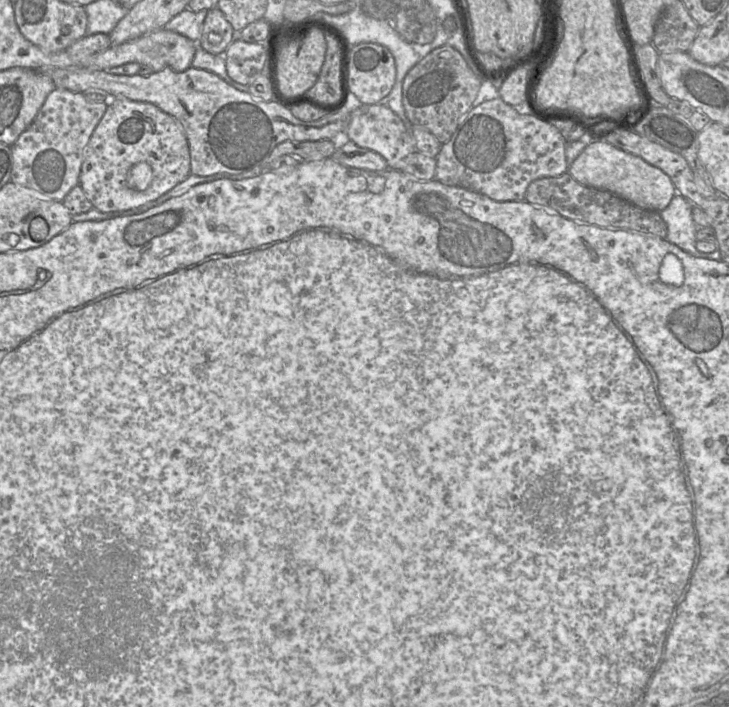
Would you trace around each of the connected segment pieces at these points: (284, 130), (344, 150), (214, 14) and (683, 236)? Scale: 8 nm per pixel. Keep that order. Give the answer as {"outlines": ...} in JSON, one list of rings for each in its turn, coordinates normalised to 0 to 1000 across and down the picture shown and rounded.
{"outlines":[[[[123,93],[53,102],[64,103],[78,126],[111,132],[122,126],[137,126],[147,130],[151,137],[173,137],[181,143],[209,146],[237,164],[254,185],[261,211],[261,242],[262,246],[270,249],[329,246],[344,240],[361,240],[362,243],[370,235],[372,218],[379,207],[391,199],[425,201],[455,197],[462,188],[475,184],[479,175],[479,161],[483,158],[483,147],[480,147],[465,158],[444,163],[433,171],[413,171],[374,141],[364,144],[350,140],[343,132],[325,127],[299,106],[283,99],[261,95],[255,100],[240,102],[233,96],[226,96],[203,107],[195,107],[191,105],[160,106],[150,102],[150,98],[152,96]]],[[[481,198],[468,209],[462,209],[455,223],[466,232],[490,239],[520,242],[534,236],[529,225],[523,218],[494,208]]],[[[295,10],[285,14],[270,64],[288,76],[307,79],[314,64],[326,55],[325,47],[328,45],[321,44],[306,17]]],[[[933,274],[922,280],[918,290],[904,300],[915,321],[914,339],[953,364],[953,331],[957,322],[949,308],[949,290]]]]}

